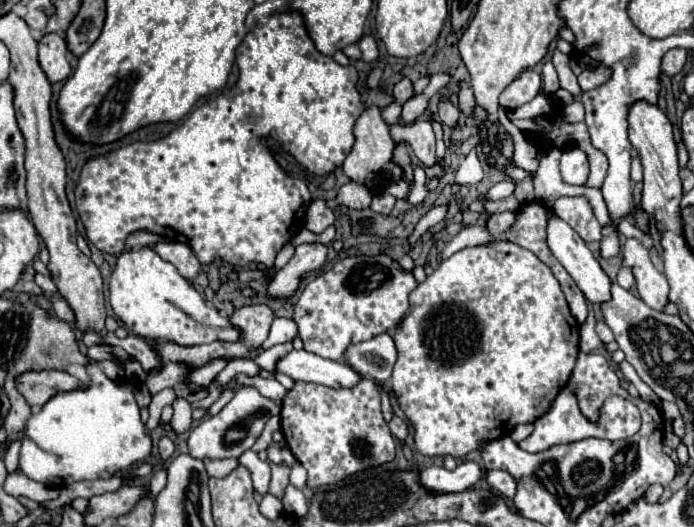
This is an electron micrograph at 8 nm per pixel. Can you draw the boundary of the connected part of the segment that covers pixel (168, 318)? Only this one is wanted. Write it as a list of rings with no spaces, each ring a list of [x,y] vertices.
[[[150,247],[124,251],[118,257],[110,283],[110,305],[116,317],[134,333],[146,339],[166,339],[178,345],[202,345],[212,341],[238,341],[240,331],[220,317],[172,263],[164,261]]]

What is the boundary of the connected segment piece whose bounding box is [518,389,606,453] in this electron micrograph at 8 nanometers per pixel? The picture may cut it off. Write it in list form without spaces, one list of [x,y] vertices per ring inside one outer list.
[[[562,389],[550,409],[540,419],[536,419],[532,435],[520,441],[518,447],[530,453],[538,453],[552,445],[572,443],[588,437],[602,439],[604,435],[606,429],[600,429],[600,425],[586,419],[578,407],[576,397],[568,389]]]

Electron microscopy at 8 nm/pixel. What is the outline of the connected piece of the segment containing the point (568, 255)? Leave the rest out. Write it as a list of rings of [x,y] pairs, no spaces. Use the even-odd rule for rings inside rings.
[[[548,209],[548,211],[550,211],[550,219],[548,219],[548,225],[546,225],[546,233],[548,233],[546,243],[548,243],[550,251],[552,251],[552,255],[570,273],[570,277],[576,281],[576,285],[586,295],[586,299],[590,299],[592,303],[608,301],[610,299],[610,279],[608,279],[608,275],[600,267],[600,263],[594,259],[594,255],[590,253],[586,243],[580,239],[580,235],[566,221],[562,221],[556,213],[552,213],[552,209]]]

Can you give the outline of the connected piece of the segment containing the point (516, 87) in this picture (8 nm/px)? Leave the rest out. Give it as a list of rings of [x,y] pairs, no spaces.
[[[526,69],[522,71],[500,95],[500,107],[504,109],[518,109],[524,103],[532,101],[538,93],[540,93],[540,85],[542,85],[542,77],[534,71],[534,69]]]

